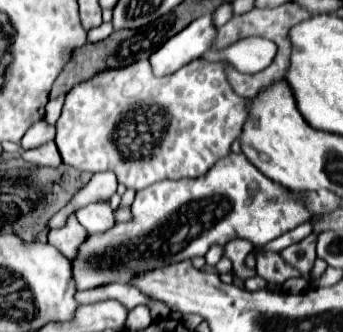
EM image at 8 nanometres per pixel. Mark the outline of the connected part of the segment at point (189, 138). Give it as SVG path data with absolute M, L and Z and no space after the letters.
M197 58L197 60L189 62L187 66L179 68L177 72L173 72L169 76L157 78L149 70L149 62L147 60L137 60L137 62L133 62L129 66L123 66L123 68L107 68L107 70L101 70L93 78L83 80L83 82L79 82L77 86L73 86L69 90L69 94L65 96L63 112L61 112L61 116L57 120L57 136L55 136L57 142L55 144L57 144L59 154L61 154L61 158L63 158L65 164L69 164L69 166L73 166L77 170L93 172L93 174L95 172L107 172L107 170L111 170L111 172L115 172L117 180L121 184L125 184L127 188L143 190L143 188L147 188L147 186L151 186L155 182L161 182L165 178L179 180L179 178L187 178L187 176L189 178L195 178L195 176L205 174L219 158L223 158L223 156L227 156L231 152L231 144L233 144L235 138L239 138L239 132L241 132L241 126L243 126L245 120L247 120L247 100L241 98L241 96L237 96L237 94L233 94L229 82L225 78L223 64L221 62L207 62L207 60Z

